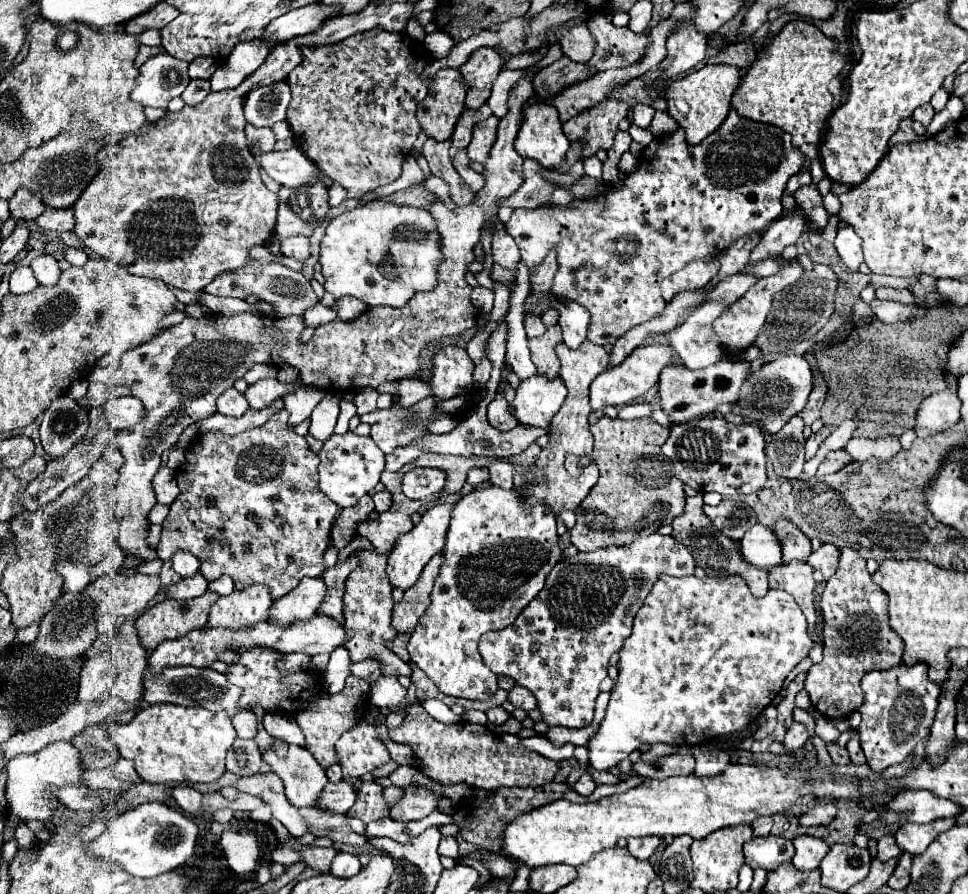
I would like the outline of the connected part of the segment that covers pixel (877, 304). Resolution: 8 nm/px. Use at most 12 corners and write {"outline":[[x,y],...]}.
{"outline":[[875,298],[869,302],[885,324],[917,318],[917,306]]}

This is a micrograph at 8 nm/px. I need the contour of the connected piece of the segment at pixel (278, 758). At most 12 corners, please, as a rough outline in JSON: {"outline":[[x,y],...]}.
{"outline":[[303,746],[263,754],[293,806],[313,808],[327,776]]}

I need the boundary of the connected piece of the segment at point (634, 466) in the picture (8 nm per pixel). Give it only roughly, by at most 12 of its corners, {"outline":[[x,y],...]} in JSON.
{"outline":[[603,416],[597,484],[575,512],[579,552],[629,546],[671,524],[683,482],[651,418]]}

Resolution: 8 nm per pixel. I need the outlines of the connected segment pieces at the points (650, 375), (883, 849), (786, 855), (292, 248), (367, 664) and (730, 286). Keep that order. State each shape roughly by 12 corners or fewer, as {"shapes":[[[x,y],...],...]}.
{"shapes":[[[669,346],[635,348],[591,384],[591,408],[623,406],[657,384]],[[891,834],[879,840],[877,858],[887,862],[901,856],[901,848]],[[781,836],[751,838],[745,862],[755,870],[775,870],[795,854]],[[307,236],[281,238],[281,252],[297,260],[309,258]],[[377,660],[351,664],[351,674],[373,682],[381,676]],[[735,274],[721,282],[707,300],[733,304],[759,280],[753,274]]]}

